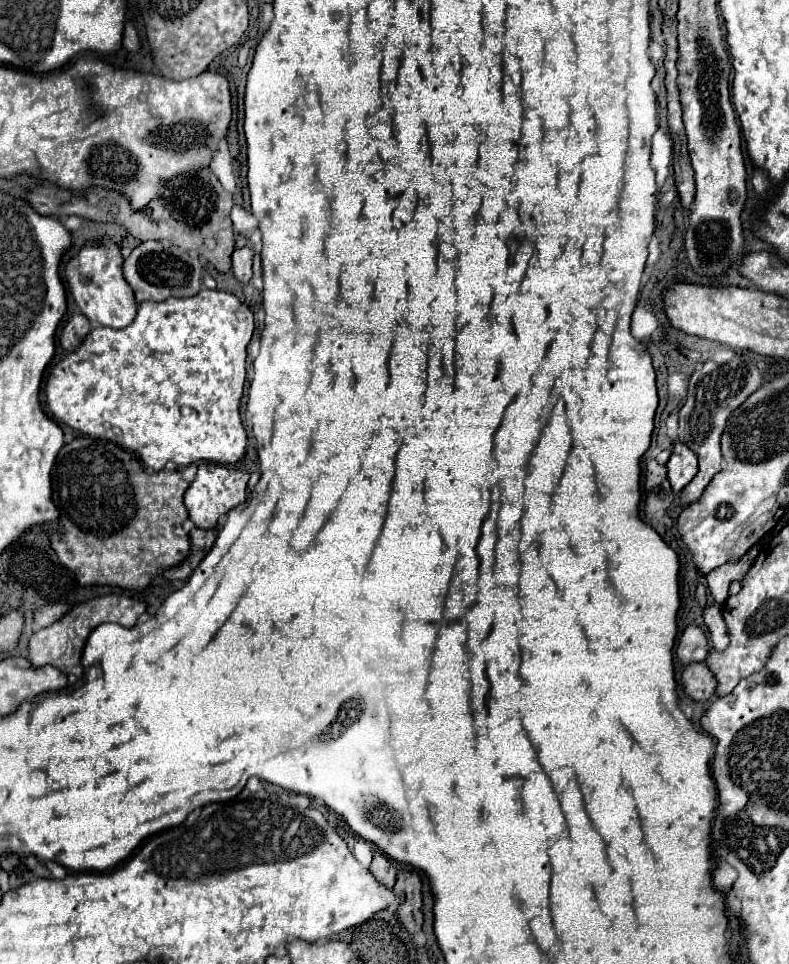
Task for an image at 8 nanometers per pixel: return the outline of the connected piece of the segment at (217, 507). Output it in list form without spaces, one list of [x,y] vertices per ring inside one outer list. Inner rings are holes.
[[[201,463],[199,471],[195,475],[195,481],[189,485],[185,493],[185,507],[189,513],[189,519],[199,529],[215,529],[221,515],[225,515],[229,509],[241,505],[247,501],[247,481],[249,473],[235,471],[225,465],[217,463]]]

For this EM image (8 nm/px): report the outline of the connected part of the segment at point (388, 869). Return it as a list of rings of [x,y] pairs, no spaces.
[[[373,851],[373,861],[371,861],[371,865],[369,865],[369,871],[385,885],[385,887],[393,887],[395,885],[395,871],[397,871],[397,867],[395,867],[395,863],[393,863],[393,859],[389,859],[385,853],[381,853],[381,851]]]

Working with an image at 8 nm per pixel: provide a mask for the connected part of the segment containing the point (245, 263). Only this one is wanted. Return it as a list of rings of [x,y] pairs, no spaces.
[[[241,247],[233,251],[233,275],[241,283],[249,283],[251,279],[251,261],[253,261],[253,249]]]

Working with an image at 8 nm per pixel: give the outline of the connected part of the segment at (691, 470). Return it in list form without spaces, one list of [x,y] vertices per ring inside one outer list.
[[[675,441],[671,457],[667,461],[667,479],[673,491],[679,493],[695,475],[697,475],[697,455],[681,441]]]

